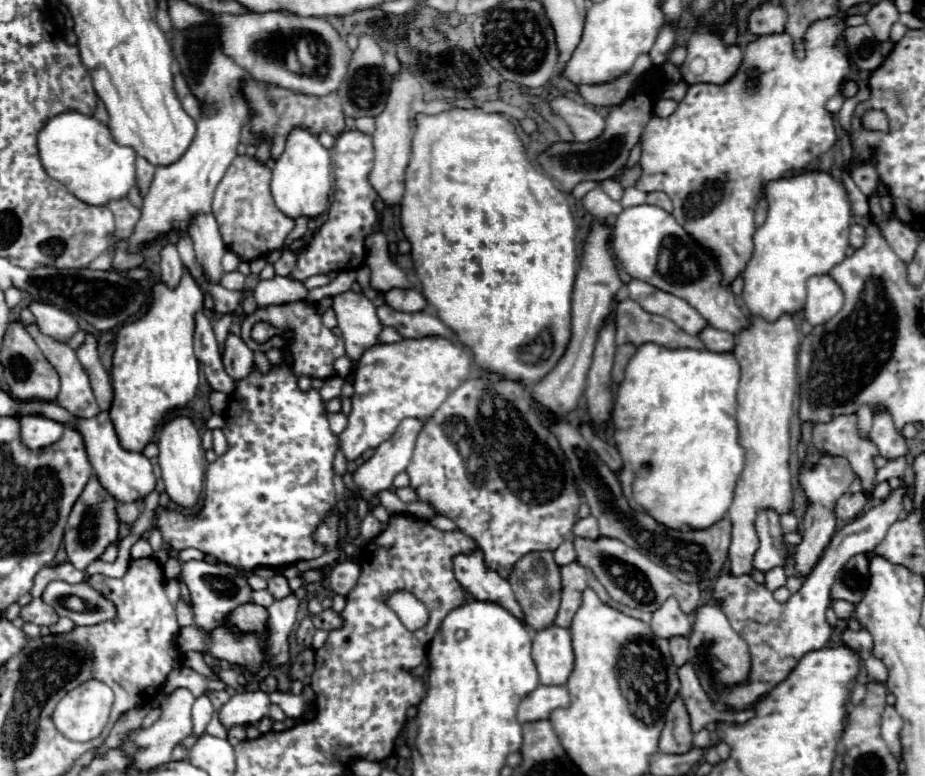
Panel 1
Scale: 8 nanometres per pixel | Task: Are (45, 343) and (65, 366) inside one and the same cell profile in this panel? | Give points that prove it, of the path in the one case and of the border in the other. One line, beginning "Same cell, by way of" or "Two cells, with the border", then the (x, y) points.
Same cell, by way of (52, 357)

